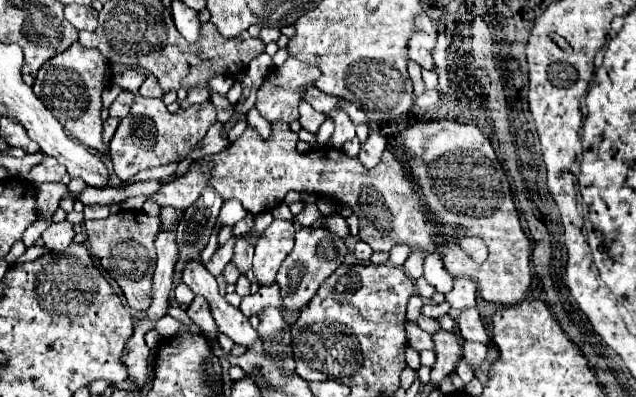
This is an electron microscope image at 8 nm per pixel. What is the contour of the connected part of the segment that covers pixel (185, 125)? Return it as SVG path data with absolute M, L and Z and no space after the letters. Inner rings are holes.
M134 94L134 104L128 116L120 120L116 134L108 144L116 176L122 182L126 182L130 176L134 176L140 170L170 164L170 162L176 164L184 162L192 152L192 148L206 136L210 124L214 122L216 122L216 108L210 100L202 104L192 104L186 110L178 110L176 114L170 114L162 100Z

